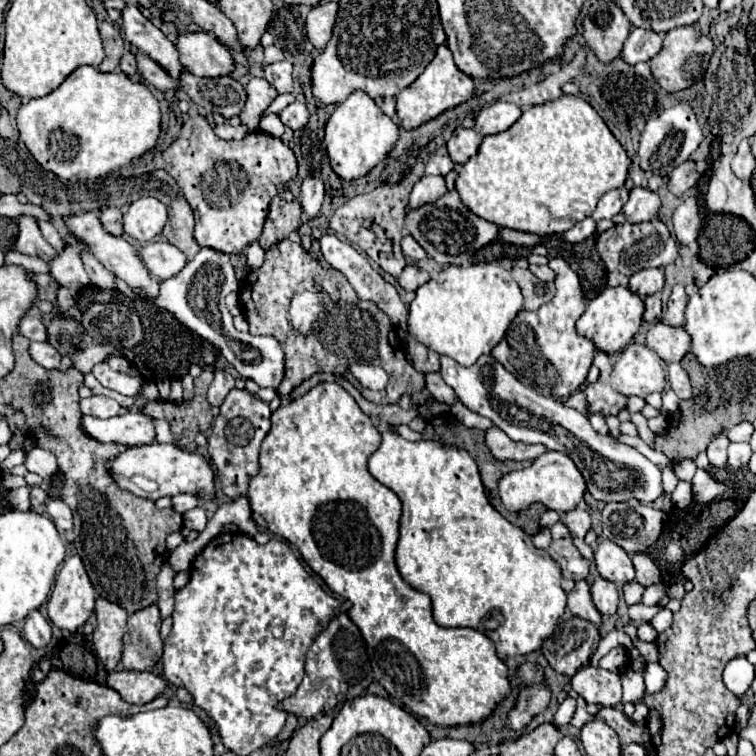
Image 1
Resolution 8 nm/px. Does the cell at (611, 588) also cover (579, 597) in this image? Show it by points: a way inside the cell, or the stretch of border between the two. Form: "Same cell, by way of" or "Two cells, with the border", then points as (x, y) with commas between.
Two cells, with the border (590, 585), (590, 592), (593, 603), (595, 604), (597, 611), (601, 613), (602, 617)

